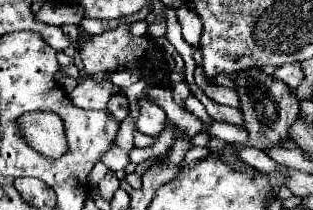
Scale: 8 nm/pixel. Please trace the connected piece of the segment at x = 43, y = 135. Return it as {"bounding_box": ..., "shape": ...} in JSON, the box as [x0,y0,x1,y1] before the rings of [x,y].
{"bounding_box":[20,112,66,158],"shape":[[[30,112],[20,118],[20,130],[26,142],[44,156],[60,158],[66,152],[64,124],[58,114]]]}

